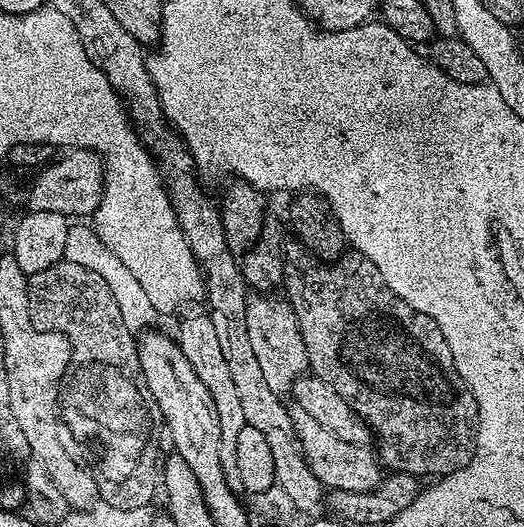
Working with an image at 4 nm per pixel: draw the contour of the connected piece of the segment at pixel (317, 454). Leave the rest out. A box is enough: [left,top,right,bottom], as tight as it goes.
[288,404,384,492]

